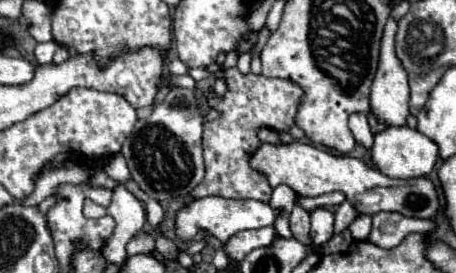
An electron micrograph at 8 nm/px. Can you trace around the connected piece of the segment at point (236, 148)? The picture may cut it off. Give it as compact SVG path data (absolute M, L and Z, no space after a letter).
M228 68L224 72L228 84L226 94L218 98L213 90L206 93L209 107L220 110L222 116L214 122L204 124L202 146L204 146L206 176L192 190L192 196L202 198L202 196L216 194L222 198L250 198L250 200L268 202L272 196L272 188L260 172L250 168L248 156L260 144L256 136L258 128L288 130L294 124L294 114L298 108L298 100L302 96L302 88L290 80L256 76L252 72L242 76L238 68Z

